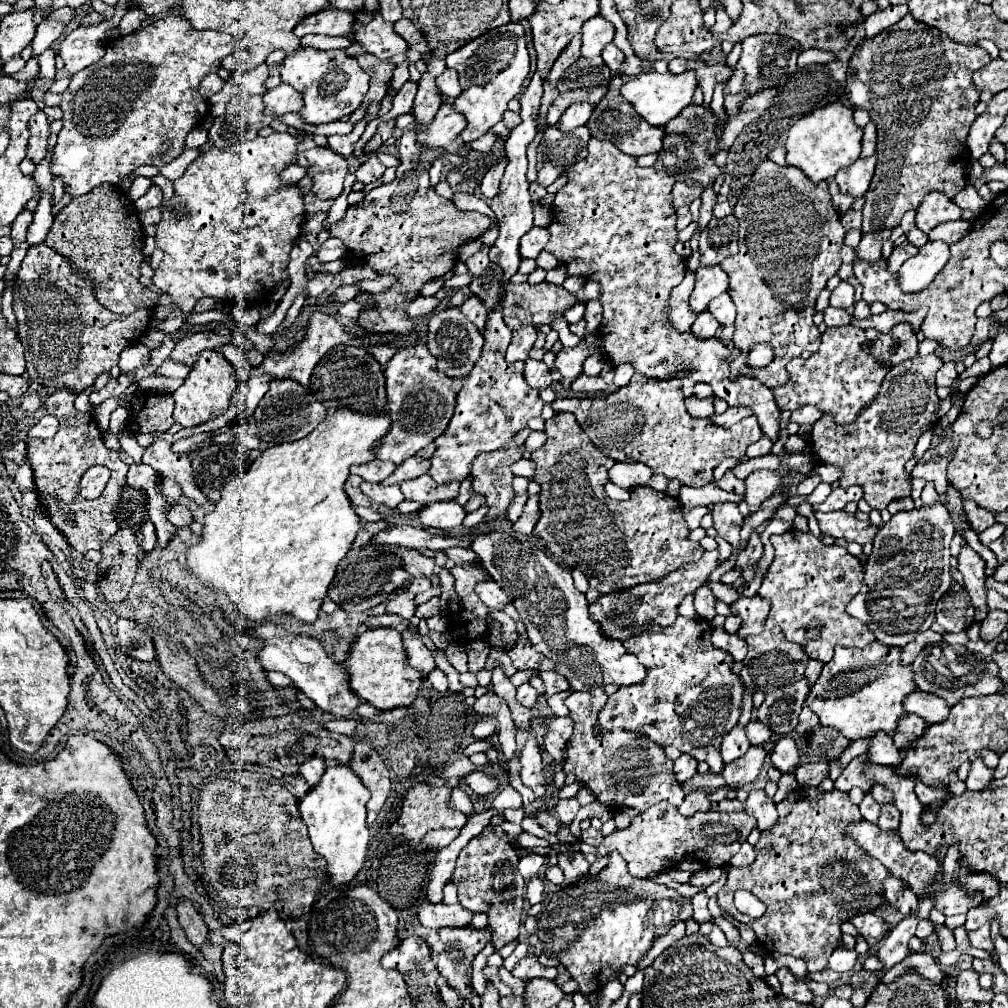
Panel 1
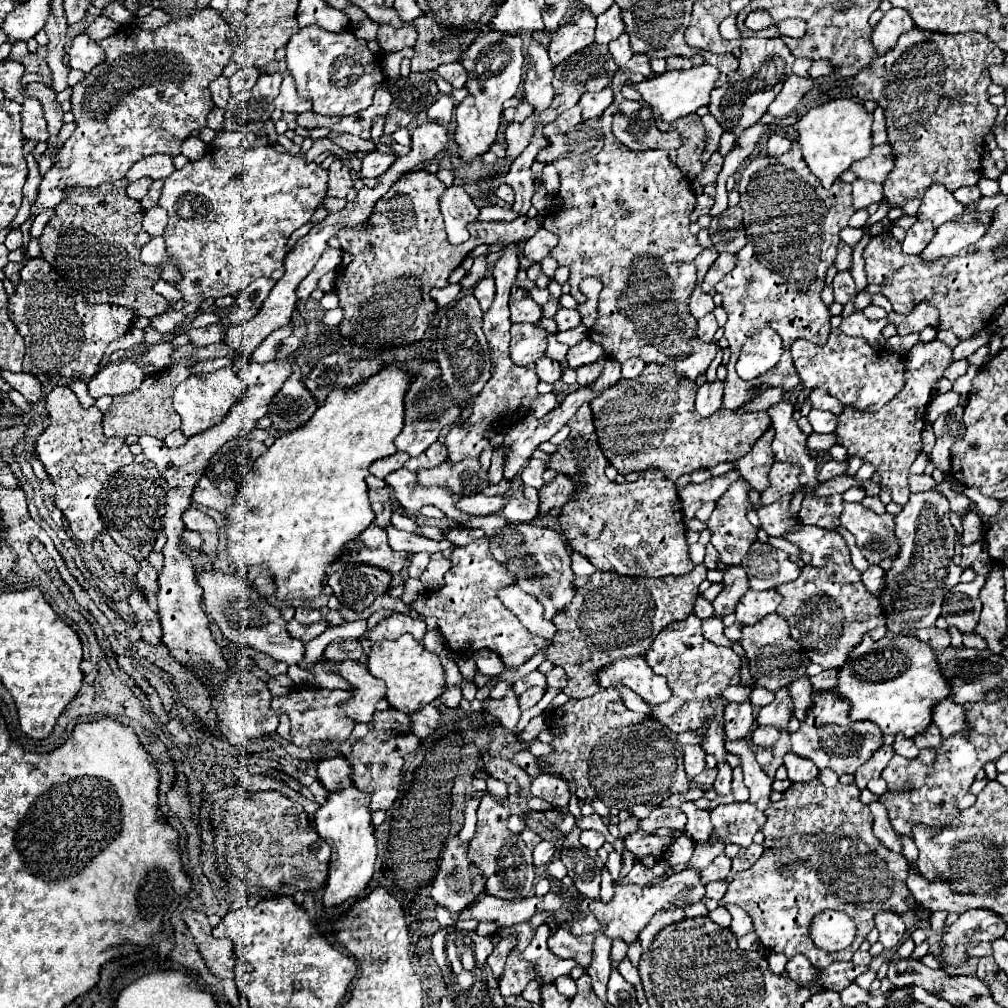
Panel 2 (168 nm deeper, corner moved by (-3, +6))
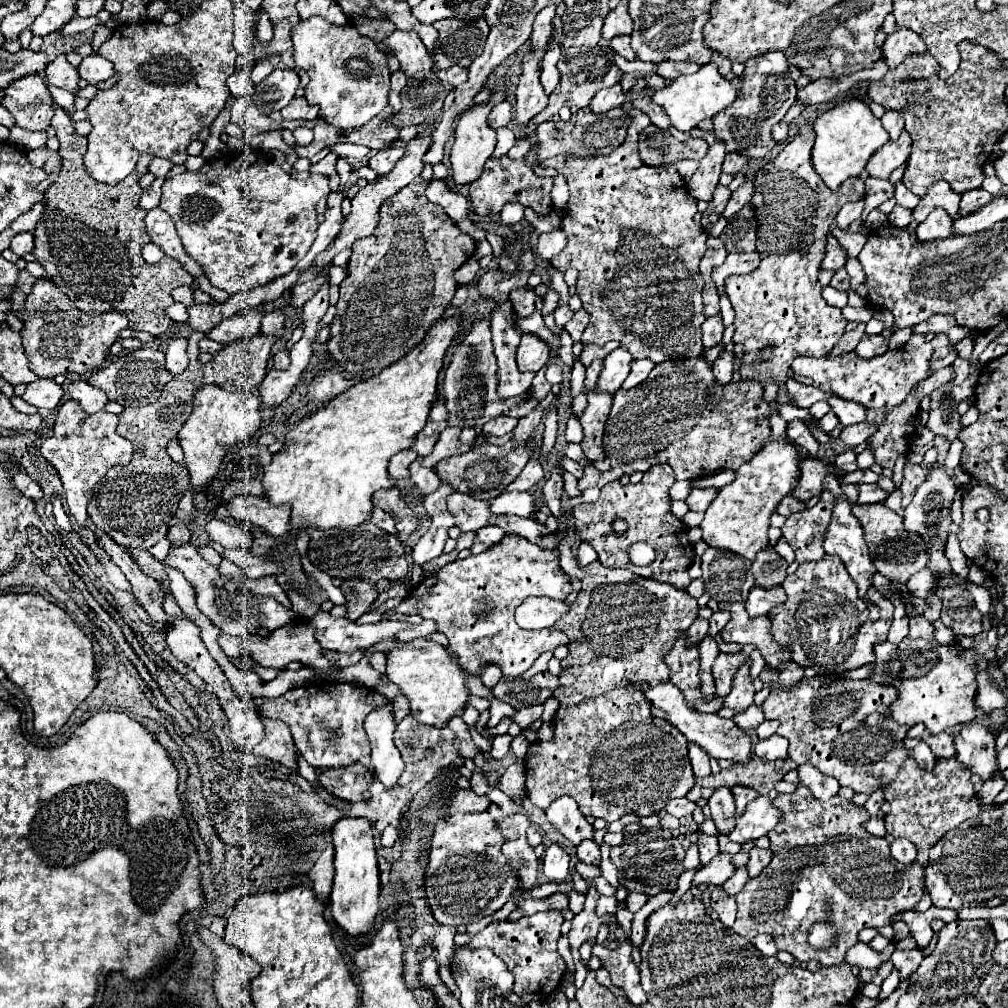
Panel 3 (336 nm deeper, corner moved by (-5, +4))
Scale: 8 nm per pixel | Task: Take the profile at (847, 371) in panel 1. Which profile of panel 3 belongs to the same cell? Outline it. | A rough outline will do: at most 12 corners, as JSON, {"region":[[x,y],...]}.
{"region":[[933,346],[863,360],[799,356],[797,376],[889,412],[929,378]]}

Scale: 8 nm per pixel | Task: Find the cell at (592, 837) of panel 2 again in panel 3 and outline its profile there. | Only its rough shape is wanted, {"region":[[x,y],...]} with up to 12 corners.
{"region":[[595,840],[577,846],[577,860],[583,864],[601,864]]}

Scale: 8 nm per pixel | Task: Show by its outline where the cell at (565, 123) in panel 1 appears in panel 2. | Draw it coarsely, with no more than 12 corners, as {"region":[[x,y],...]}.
{"region":[[611,88],[585,92],[579,100],[583,118],[601,116],[613,102]]}

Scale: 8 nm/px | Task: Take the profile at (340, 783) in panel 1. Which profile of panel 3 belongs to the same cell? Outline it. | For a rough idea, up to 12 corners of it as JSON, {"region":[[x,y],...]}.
{"region":[[367,818],[333,826],[331,914],[349,938],[379,912]]}

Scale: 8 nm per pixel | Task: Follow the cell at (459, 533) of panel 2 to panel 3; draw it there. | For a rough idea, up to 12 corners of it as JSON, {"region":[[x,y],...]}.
{"region":[[499,526],[477,530],[471,554],[493,548],[505,536]]}

